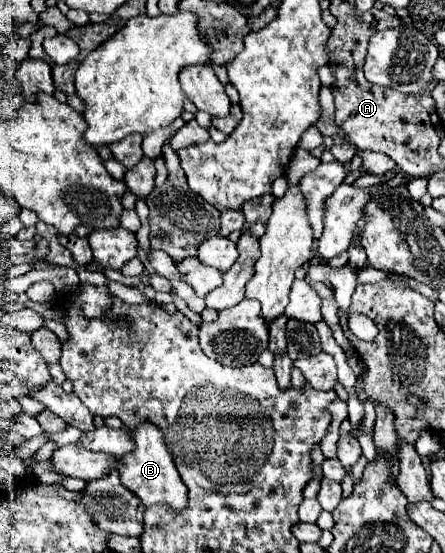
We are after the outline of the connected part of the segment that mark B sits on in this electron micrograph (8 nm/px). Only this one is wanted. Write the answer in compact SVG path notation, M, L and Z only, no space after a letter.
M142 423L138 425L138 431L132 433L132 439L136 443L136 449L130 455L122 457L122 465L118 469L122 485L128 487L134 495L138 495L146 507L162 503L168 507L170 513L178 515L182 509L186 509L188 487L184 485L184 481L180 479L174 467L172 455L168 453L168 447L164 443L164 435L152 423Z

